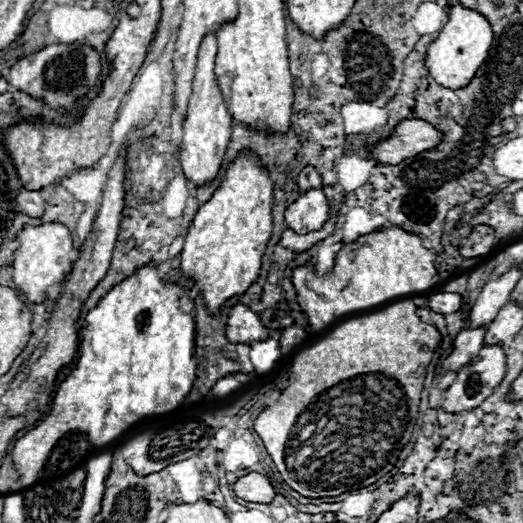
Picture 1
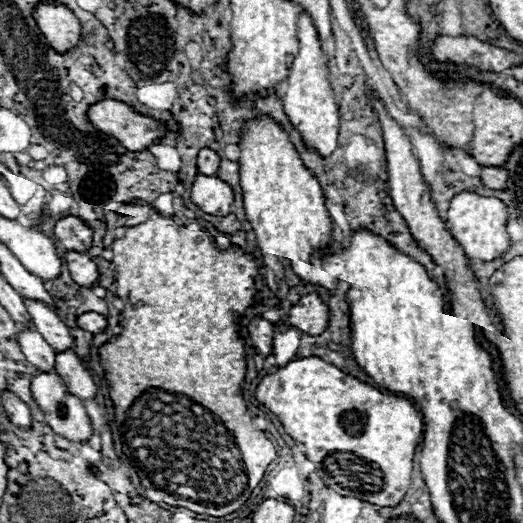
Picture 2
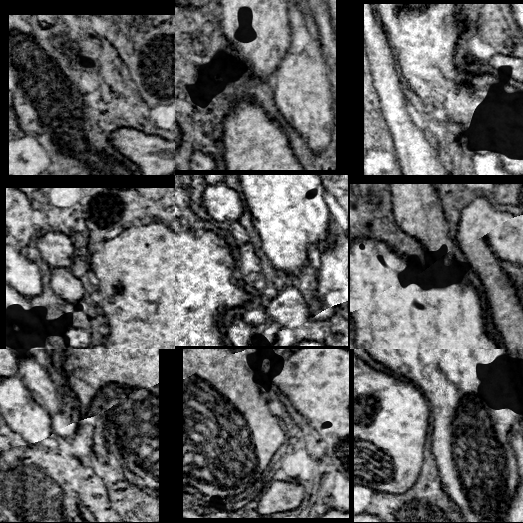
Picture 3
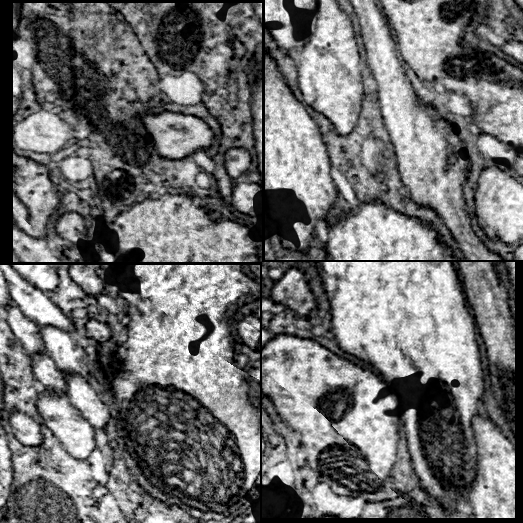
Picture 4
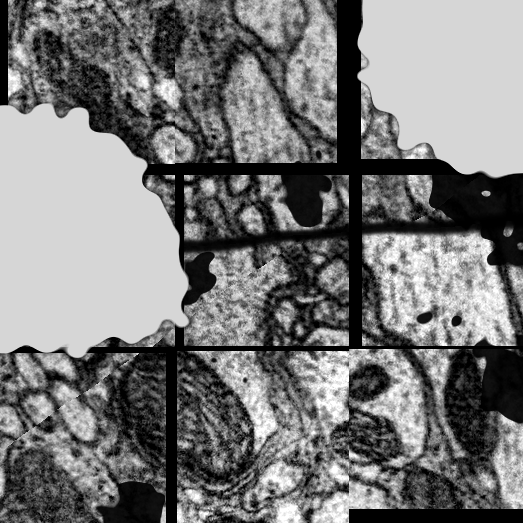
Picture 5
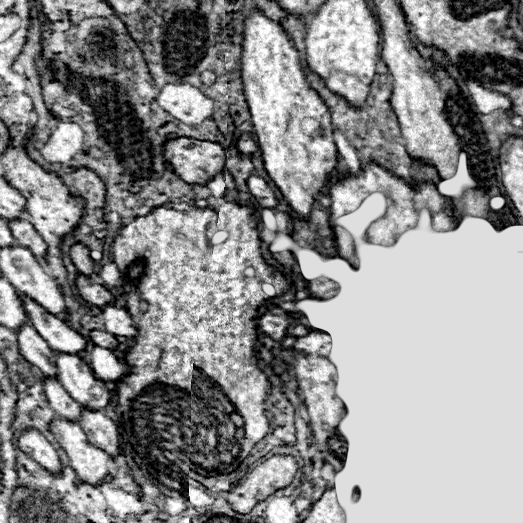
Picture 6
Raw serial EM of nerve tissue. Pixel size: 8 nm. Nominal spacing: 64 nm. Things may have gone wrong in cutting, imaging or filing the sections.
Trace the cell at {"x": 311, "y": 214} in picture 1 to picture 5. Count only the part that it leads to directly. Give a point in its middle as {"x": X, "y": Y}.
{"x": 253, "y": 221}

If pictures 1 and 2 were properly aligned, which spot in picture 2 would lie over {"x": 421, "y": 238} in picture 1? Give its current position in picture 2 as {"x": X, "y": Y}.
{"x": 122, "y": 229}

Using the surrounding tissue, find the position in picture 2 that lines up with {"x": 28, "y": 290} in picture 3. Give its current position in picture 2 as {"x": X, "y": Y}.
{"x": 50, "y": 276}

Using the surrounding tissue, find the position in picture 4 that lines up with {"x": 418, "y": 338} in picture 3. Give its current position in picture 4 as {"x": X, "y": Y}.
{"x": 387, "y": 322}

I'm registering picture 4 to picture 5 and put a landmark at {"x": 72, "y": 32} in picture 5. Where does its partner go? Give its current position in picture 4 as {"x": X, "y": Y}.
{"x": 79, "y": 26}

